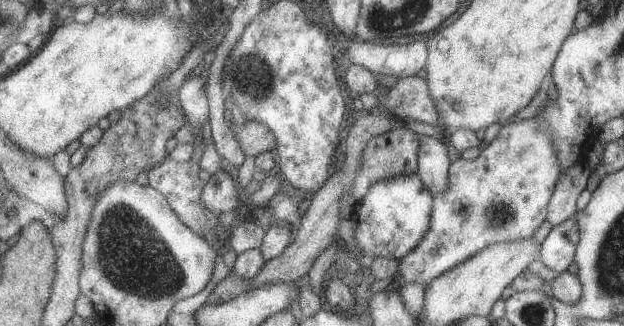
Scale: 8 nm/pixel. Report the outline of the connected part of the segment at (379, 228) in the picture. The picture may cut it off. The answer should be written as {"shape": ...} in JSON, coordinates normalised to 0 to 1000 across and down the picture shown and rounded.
{"shape":[[[649,531],[598,555],[588,595],[571,626],[564,660],[569,730],[587,804],[601,788],[641,801],[678,736],[689,696],[696,601],[668,531]]]}

